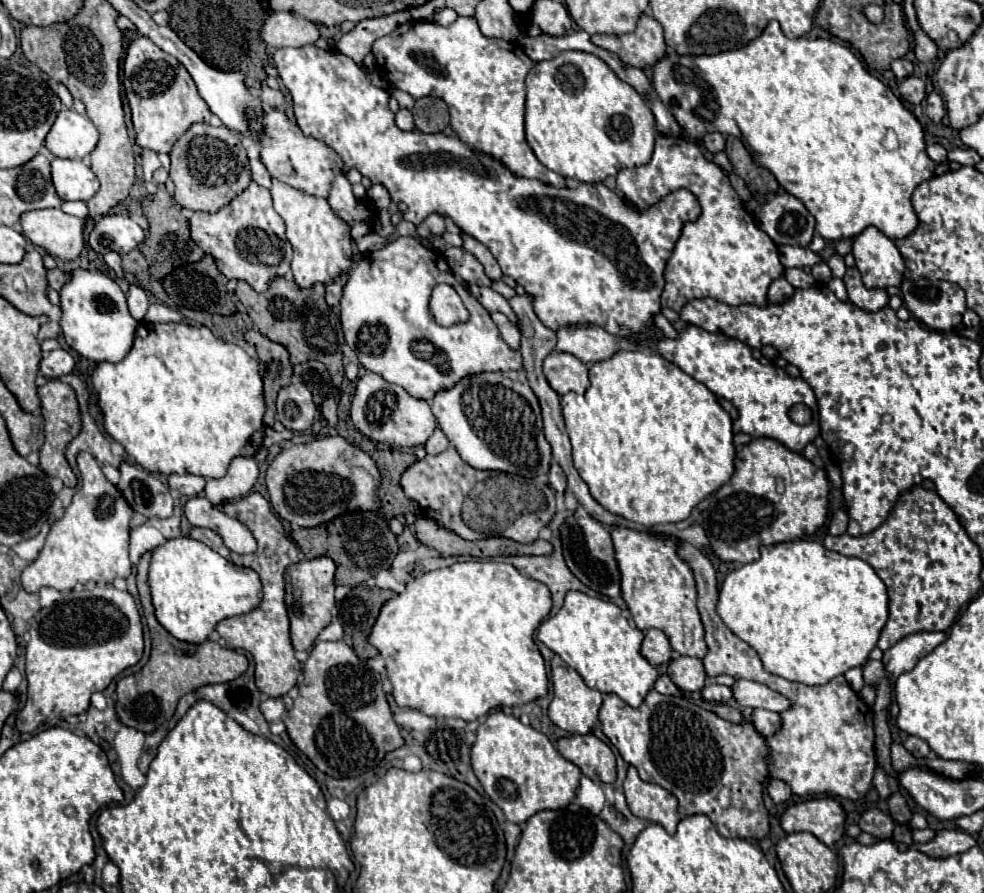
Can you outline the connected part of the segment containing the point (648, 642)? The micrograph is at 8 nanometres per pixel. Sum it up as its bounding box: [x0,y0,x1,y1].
[641,629,671,665]

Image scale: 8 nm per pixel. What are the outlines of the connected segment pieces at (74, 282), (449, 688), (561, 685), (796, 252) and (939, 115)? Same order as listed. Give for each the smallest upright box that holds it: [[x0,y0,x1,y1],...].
[[59,269,137,363],[369,547,551,721],[549,655,603,735],[779,247,823,267],[925,91,945,123]]

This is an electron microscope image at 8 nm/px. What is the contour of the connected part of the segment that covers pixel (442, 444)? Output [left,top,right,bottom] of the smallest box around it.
[425,427,449,455]

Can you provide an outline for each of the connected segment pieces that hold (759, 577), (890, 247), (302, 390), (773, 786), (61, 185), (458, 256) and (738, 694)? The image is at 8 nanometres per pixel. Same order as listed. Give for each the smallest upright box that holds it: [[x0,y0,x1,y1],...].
[[717,539,889,687],[853,227,905,289],[277,383,315,431],[769,779,791,803],[51,159,99,201],[445,247,491,287],[731,679,791,713]]

